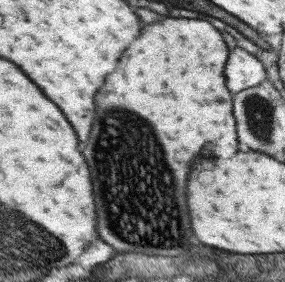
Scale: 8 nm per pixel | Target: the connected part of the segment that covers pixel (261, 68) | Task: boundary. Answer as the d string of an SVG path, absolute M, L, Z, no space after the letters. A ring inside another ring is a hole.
M229 48L223 76L225 76L225 90L229 94L243 92L245 88L255 88L257 84L267 80L265 64L243 48L233 50Z

